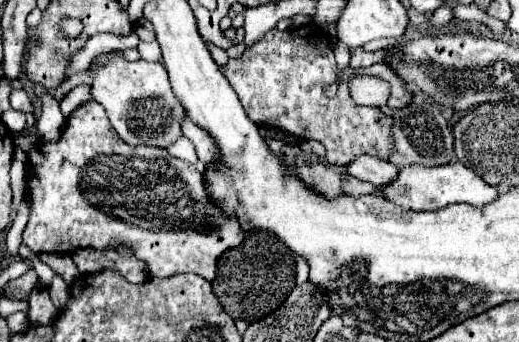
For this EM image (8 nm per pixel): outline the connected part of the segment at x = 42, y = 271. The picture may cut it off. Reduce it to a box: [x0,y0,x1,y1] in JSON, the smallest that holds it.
[32,258,54,286]

